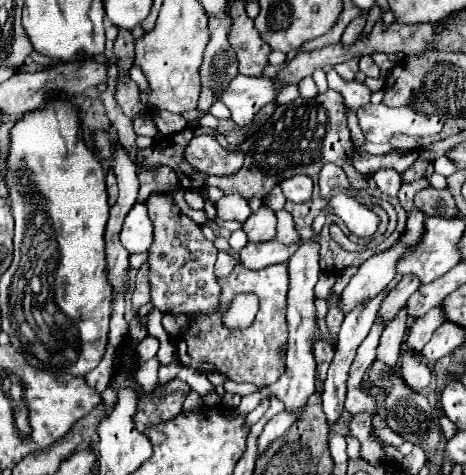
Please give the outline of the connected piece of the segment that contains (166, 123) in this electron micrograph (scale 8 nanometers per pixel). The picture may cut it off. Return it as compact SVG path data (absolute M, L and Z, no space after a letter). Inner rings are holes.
M167 111L151 113L151 119L155 121L161 135L173 135L173 133L179 133L187 127L187 119L183 115L173 115Z

